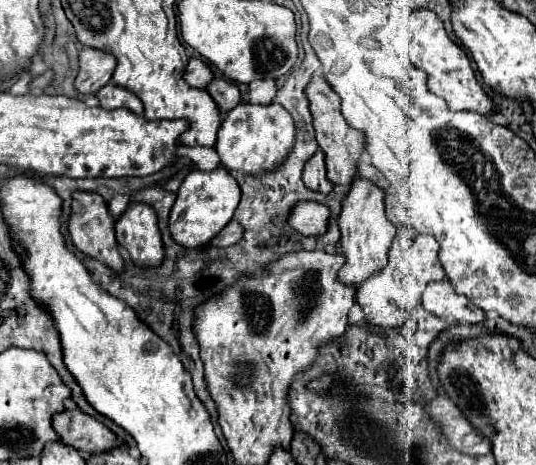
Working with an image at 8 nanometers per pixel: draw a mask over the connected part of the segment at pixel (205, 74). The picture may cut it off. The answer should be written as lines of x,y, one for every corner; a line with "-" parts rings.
192,57
188,67
186,67
186,73
184,73
184,79
188,85
196,87
196,89
204,89
210,81
212,81
212,71
208,67
208,63
204,63
202,59
198,57

